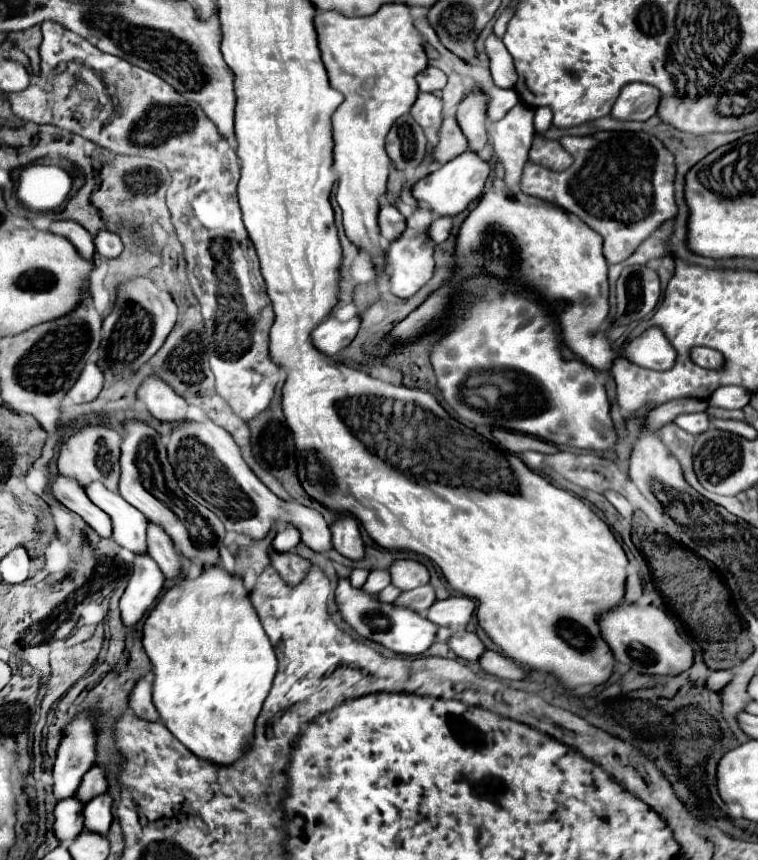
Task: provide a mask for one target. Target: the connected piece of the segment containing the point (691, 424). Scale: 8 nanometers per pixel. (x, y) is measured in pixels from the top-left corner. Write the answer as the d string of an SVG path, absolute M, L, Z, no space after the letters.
M682 413L674 419L674 423L692 435L700 435L710 429L710 421L706 413Z

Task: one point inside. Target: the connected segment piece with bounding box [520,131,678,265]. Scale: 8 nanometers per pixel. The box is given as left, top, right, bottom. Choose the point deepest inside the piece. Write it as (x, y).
(622, 185)

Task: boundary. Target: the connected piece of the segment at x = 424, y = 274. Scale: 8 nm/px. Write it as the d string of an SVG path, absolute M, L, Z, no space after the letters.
M418 207L414 211L414 215L408 219L404 233L396 241L392 241L388 251L386 251L390 291L396 297L402 297L402 299L412 297L432 277L432 271L434 271L434 259L432 259L434 243L428 237L428 227L434 221L434 217L436 215L432 215L432 211L428 211L426 207Z

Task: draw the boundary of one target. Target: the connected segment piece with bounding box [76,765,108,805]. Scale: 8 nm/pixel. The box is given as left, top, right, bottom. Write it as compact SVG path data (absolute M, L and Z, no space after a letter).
M94 765L94 767L82 777L82 783L80 783L80 789L78 789L76 797L78 797L78 801L80 801L82 805L86 805L90 799L102 795L106 789L108 789L108 783L106 783L106 779L104 779L104 771Z

